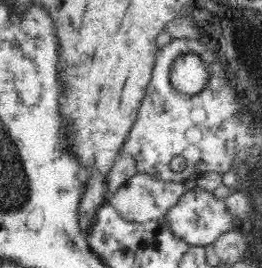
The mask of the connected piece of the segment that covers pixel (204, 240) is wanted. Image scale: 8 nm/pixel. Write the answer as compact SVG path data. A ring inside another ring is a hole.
M200 188L186 193L167 216L178 236L192 245L205 247L222 233L237 230L236 219L228 213L224 202Z

